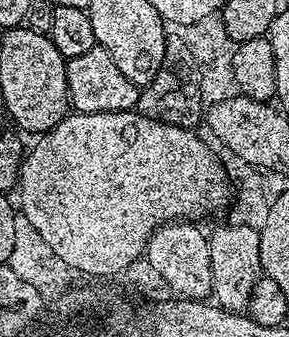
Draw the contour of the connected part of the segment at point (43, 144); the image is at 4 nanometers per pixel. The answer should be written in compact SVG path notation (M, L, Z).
M136 110L126 112L94 112L93 114L69 113L63 118L53 130L39 135L36 142L31 143L30 149L24 155L24 163L20 166L20 181L18 183L19 209L26 218L33 224L39 236L49 245L51 257L58 263L75 271L77 275L93 274L99 280L106 279L107 272L114 269L119 275L124 274L127 265L136 266L145 257L148 241L152 235L165 224L176 224L181 220L200 220L203 214L219 208L222 200L228 194L228 186L224 183L224 170L220 162L212 153L211 145L201 147L203 137L195 129L188 129L185 126L175 126L169 122L159 122L156 118L147 118Z

